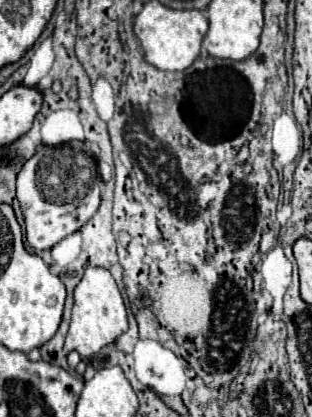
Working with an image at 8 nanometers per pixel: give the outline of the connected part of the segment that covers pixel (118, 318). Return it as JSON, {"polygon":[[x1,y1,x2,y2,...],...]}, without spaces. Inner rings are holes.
{"polygon":[[88,267,82,281,78,283,74,291,74,309,72,309,72,321,66,335,64,351,78,351,82,359,94,357,102,347,114,343,124,331,128,329,128,317,126,307,122,301,122,295,116,287,114,277,108,269,102,267]]}

